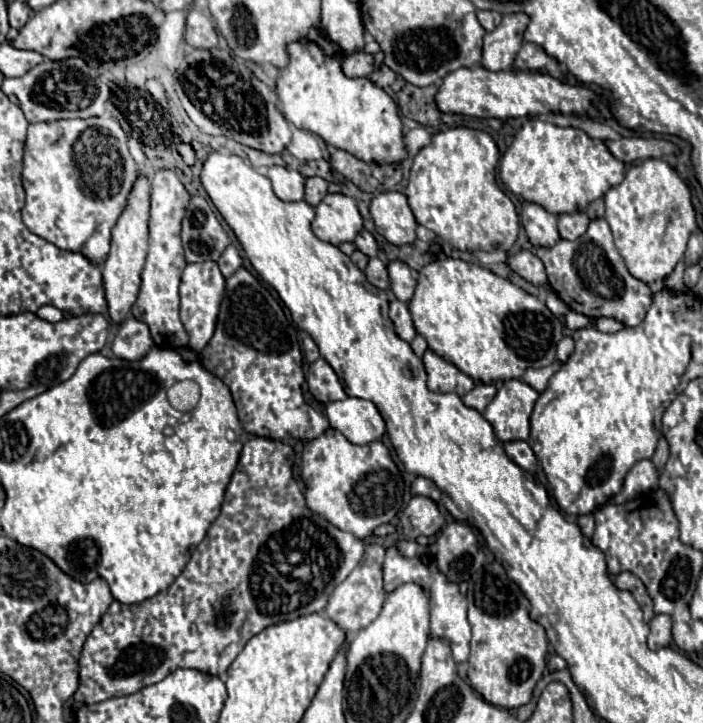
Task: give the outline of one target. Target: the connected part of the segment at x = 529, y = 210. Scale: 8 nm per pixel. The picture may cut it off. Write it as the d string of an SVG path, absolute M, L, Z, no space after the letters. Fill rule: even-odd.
M524 203L520 221L534 247L554 247L560 241L558 219L536 203Z

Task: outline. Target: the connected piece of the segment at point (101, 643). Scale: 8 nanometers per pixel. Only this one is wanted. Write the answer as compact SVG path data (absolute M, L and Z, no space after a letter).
M252 437L244 443L238 467L226 489L222 511L192 553L184 571L166 591L152 599L136 605L114 601L102 621L90 631L78 661L80 685L74 699L92 699L92 703L100 703L112 697L132 695L146 685L162 681L176 669L196 669L224 677L228 665L252 635L268 625L326 609L332 591L360 563L366 541L340 531L306 507L300 487L288 485L292 481L292 463L294 449L282 441Z

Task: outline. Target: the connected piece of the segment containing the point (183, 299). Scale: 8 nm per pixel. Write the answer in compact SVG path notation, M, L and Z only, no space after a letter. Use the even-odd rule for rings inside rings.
M202 261L202 263L188 263L182 273L180 283L180 321L190 335L190 347L194 351L202 351L208 341L214 335L216 329L216 317L220 311L220 303L226 291L226 279L222 277L218 265L214 261Z

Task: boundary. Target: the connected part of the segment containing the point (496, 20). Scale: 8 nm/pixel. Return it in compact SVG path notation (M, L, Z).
M478 11L478 21L486 31L494 31L500 25L502 15L496 11Z

